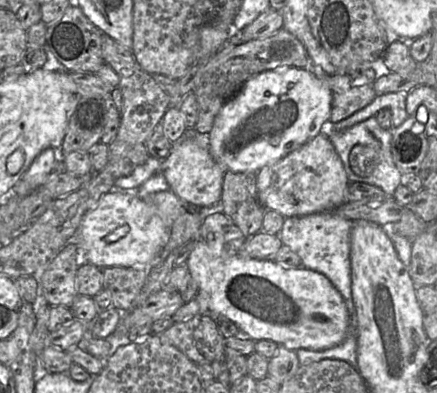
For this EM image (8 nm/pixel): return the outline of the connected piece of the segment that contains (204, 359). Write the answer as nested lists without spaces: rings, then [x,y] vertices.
[[[196,315],[185,322],[174,323],[162,334],[157,334],[191,361],[212,364],[225,354],[225,339],[217,320],[209,315]]]

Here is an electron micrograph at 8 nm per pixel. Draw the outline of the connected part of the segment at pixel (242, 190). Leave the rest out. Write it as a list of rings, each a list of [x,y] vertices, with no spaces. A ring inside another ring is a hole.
[[[225,171],[221,197],[222,211],[242,230],[252,236],[263,228],[266,209],[259,200],[256,173]]]

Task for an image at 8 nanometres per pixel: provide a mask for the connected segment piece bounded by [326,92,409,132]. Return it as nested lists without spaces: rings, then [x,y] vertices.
[[[395,92],[376,95],[372,102],[353,113],[351,116],[337,123],[330,123],[326,130],[344,131],[370,117],[374,117],[380,110],[387,108],[391,111],[392,121],[390,130],[399,127],[409,116],[406,112],[406,97],[408,92]]]

